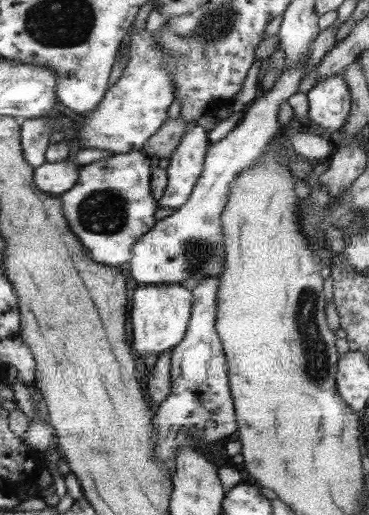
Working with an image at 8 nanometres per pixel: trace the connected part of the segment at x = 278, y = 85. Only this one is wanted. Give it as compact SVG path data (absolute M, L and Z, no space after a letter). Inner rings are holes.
M312 51L299 59L292 67L285 67L273 87L267 93L261 93L244 110L242 119L233 129L215 144L209 145L204 166L193 187L189 199L176 212L157 220L151 231L145 232L131 248L129 275L139 285L179 285L193 279L203 283L203 279L220 277L225 267L225 249L221 229L221 212L225 209L232 181L242 169L260 162L268 143L282 131L277 121L279 107L297 93L305 73Z

